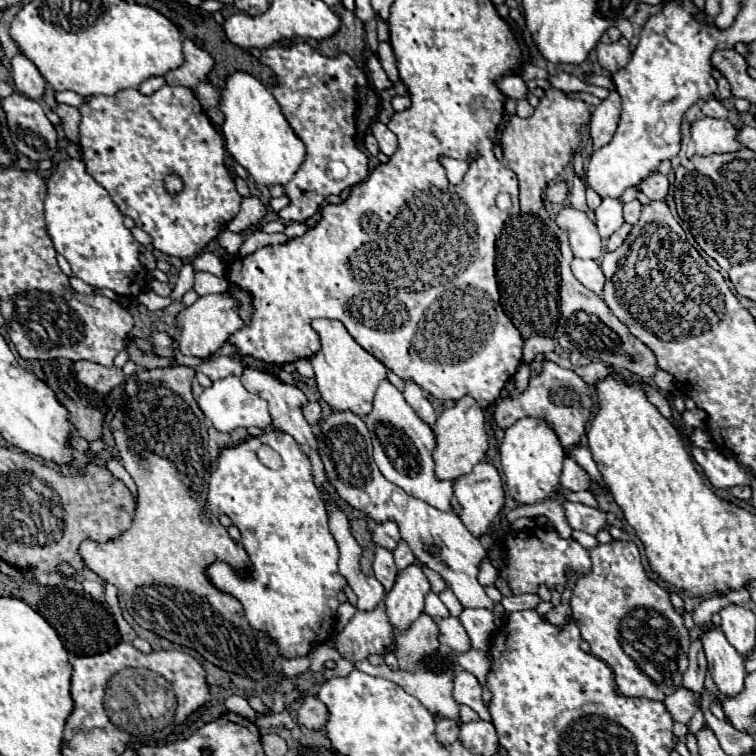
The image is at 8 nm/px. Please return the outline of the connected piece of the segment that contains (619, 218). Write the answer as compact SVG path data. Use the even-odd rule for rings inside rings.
M602 198L602 204L596 208L596 220L600 236L610 238L624 224L622 202L618 198Z

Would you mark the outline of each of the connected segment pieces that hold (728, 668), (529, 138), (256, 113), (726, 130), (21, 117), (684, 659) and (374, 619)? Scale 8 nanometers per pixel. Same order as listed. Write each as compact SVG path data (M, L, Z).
M716 626L702 628L702 644L710 666L710 676L724 696L736 696L744 688L746 668L742 656L726 640L724 632Z
M548 90L536 108L536 112L522 120L510 116L506 130L502 130L502 164L518 176L520 184L520 210L538 212L544 208L544 190L548 182L560 176L564 166L570 162L572 154L582 142L582 134L590 122L590 108L582 100L568 98L562 90Z
M246 72L232 74L226 80L226 88L222 90L220 110L226 116L222 124L226 148L234 156L234 160L248 170L256 184L288 184L306 158L306 146L286 122L272 92Z
M700 118L692 126L692 140L696 144L696 154L724 154L738 152L744 144L738 140L738 128L734 128L728 120L716 118Z
M18 92L2 100L16 148L30 160L50 160L58 152L58 134L42 106Z
M614 540L610 544L598 544L590 550L590 558L592 572L580 576L572 590L572 620L580 628L582 638L590 644L592 654L612 668L616 674L616 686L624 696L642 696L664 702L670 692L676 692L682 686L682 674L688 668L690 636L684 626L684 618L674 610L668 592L648 578L640 550L634 542Z
M378 604L378 608L370 612L356 610L350 622L338 636L336 650L352 660L366 660L370 654L386 654L386 650L394 644L394 628L388 620L386 606Z

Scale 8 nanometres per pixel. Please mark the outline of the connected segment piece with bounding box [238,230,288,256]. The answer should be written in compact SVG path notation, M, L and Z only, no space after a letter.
M256 230L250 236L246 236L246 240L242 242L238 254L240 256L248 256L248 254L256 252L262 246L268 246L268 244L284 244L284 242L288 242L288 236L286 234L266 234L262 230Z

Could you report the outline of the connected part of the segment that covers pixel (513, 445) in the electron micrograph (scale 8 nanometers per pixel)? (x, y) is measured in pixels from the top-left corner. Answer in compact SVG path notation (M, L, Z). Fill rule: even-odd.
M522 418L516 424L512 424L506 430L504 442L500 446L502 472L510 496L518 504L536 504L546 500L558 486L564 456L564 448L550 422L542 418Z

